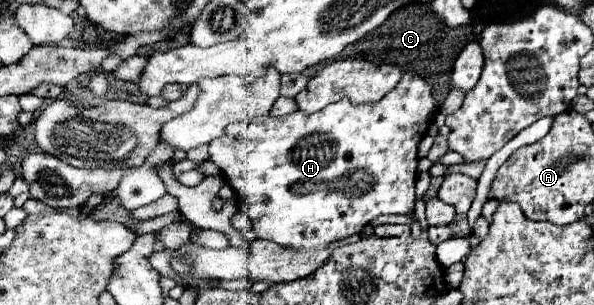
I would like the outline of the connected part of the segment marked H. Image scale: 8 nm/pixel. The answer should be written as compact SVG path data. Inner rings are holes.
M405 74L393 90L389 90L379 102L373 102L373 104L353 106L347 98L341 98L339 102L329 104L321 112L315 112L315 114L295 112L295 114L277 116L277 118L271 118L271 116L253 118L253 122L249 122L249 124L229 124L225 128L225 134L215 138L209 144L209 158L211 158L211 162L215 162L221 168L221 172L225 176L225 182L231 188L235 188L235 192L239 194L239 198L241 198L239 208L249 216L249 220L253 224L253 230L255 230L259 240L275 242L275 244L279 244L287 250L293 250L297 254L303 254L303 252L311 254L311 252L317 252L317 250L327 250L333 242L341 242L341 240L347 240L347 238L359 234L363 230L363 226L367 226L379 214L407 214L407 216L413 214L415 178L417 178L417 162L419 162L417 144L427 134L427 128L429 128L429 124L431 124L431 120L437 112L435 108L437 108L437 104L433 100L429 84L417 74Z

